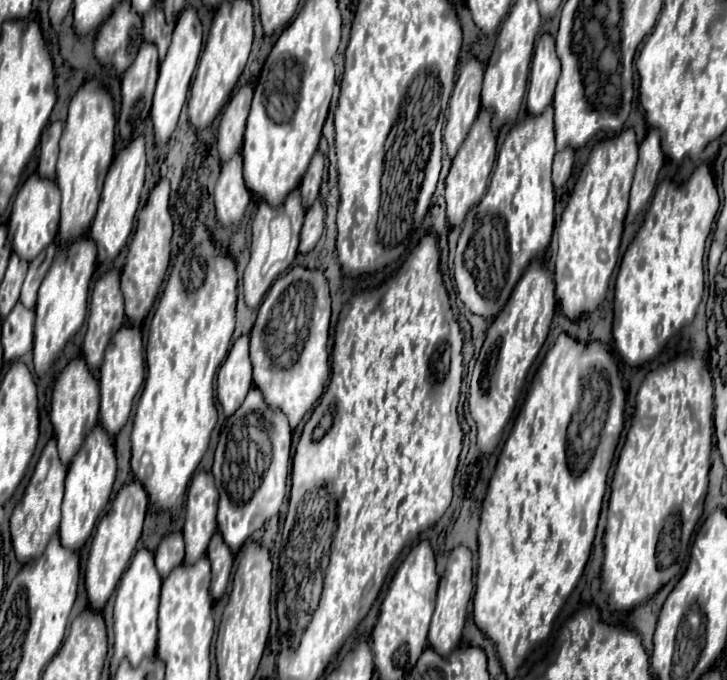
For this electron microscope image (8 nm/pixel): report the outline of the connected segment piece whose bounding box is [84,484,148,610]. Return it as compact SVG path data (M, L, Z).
M124 484L118 490L116 498L112 500L112 506L106 512L106 516L98 522L98 528L96 528L96 532L92 536L92 546L90 546L90 556L88 556L88 564L86 564L86 576L84 576L90 608L102 610L106 600L114 592L122 572L126 570L126 566L128 566L128 562L132 558L136 542L138 542L138 538L142 534L146 506L148 506L146 490L142 490L142 486Z

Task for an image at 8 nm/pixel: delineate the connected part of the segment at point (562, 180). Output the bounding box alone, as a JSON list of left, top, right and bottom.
[552,150,574,188]

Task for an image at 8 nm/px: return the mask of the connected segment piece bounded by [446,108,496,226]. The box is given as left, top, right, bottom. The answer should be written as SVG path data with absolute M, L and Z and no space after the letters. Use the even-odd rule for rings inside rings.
M482 108L480 114L476 116L476 122L472 124L472 130L468 132L468 138L464 140L464 146L460 146L456 158L452 158L452 166L446 176L446 206L448 206L446 214L450 226L460 226L468 210L484 198L486 184L494 168L494 160L496 160L496 132L492 130L492 114L488 114L488 110Z

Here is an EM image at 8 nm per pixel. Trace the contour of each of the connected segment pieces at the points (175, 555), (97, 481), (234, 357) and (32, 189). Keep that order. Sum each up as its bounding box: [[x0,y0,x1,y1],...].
[[154,532,184,578],[58,426,116,550],[216,336,252,416],[8,174,60,262]]

